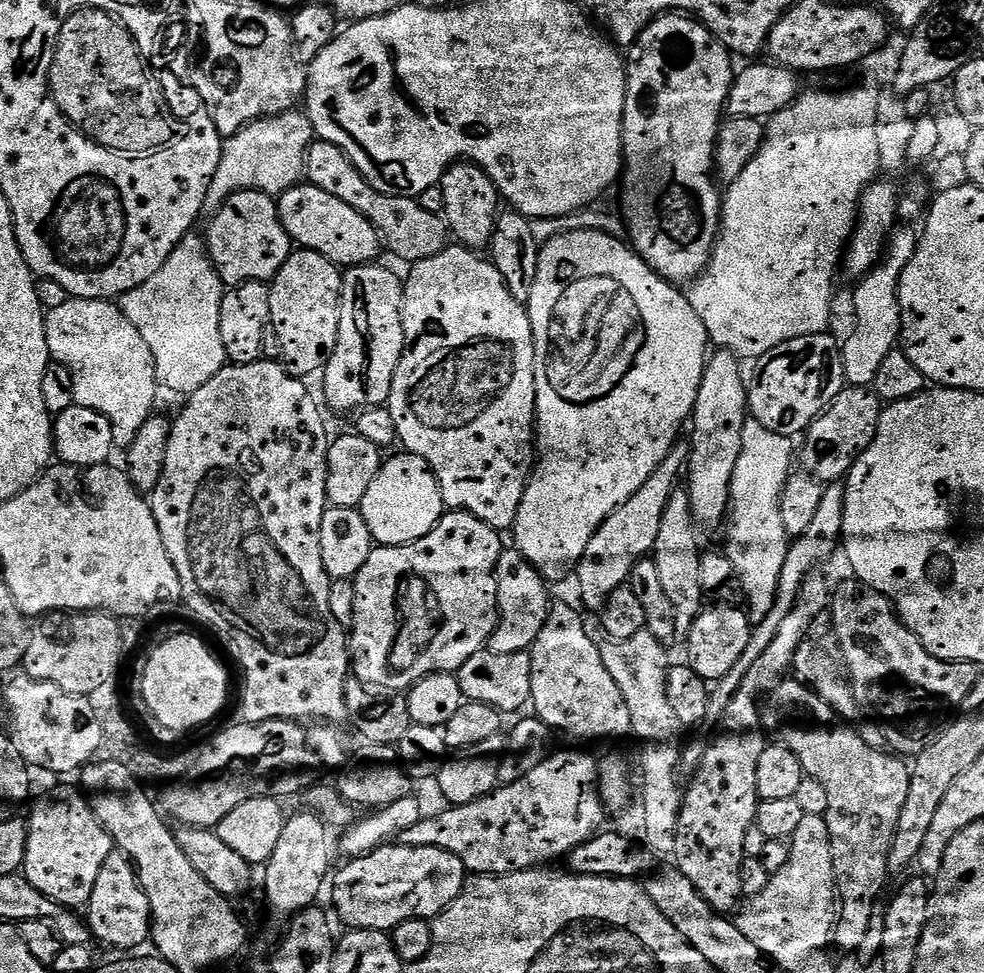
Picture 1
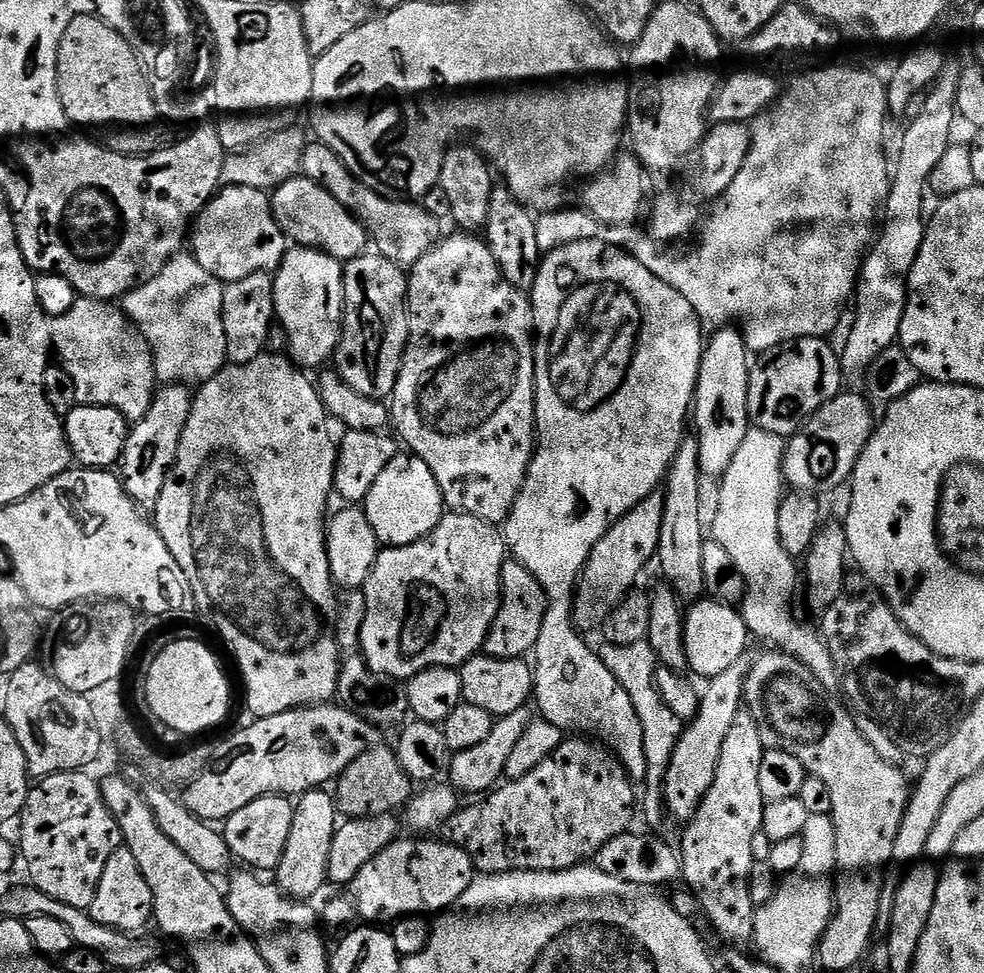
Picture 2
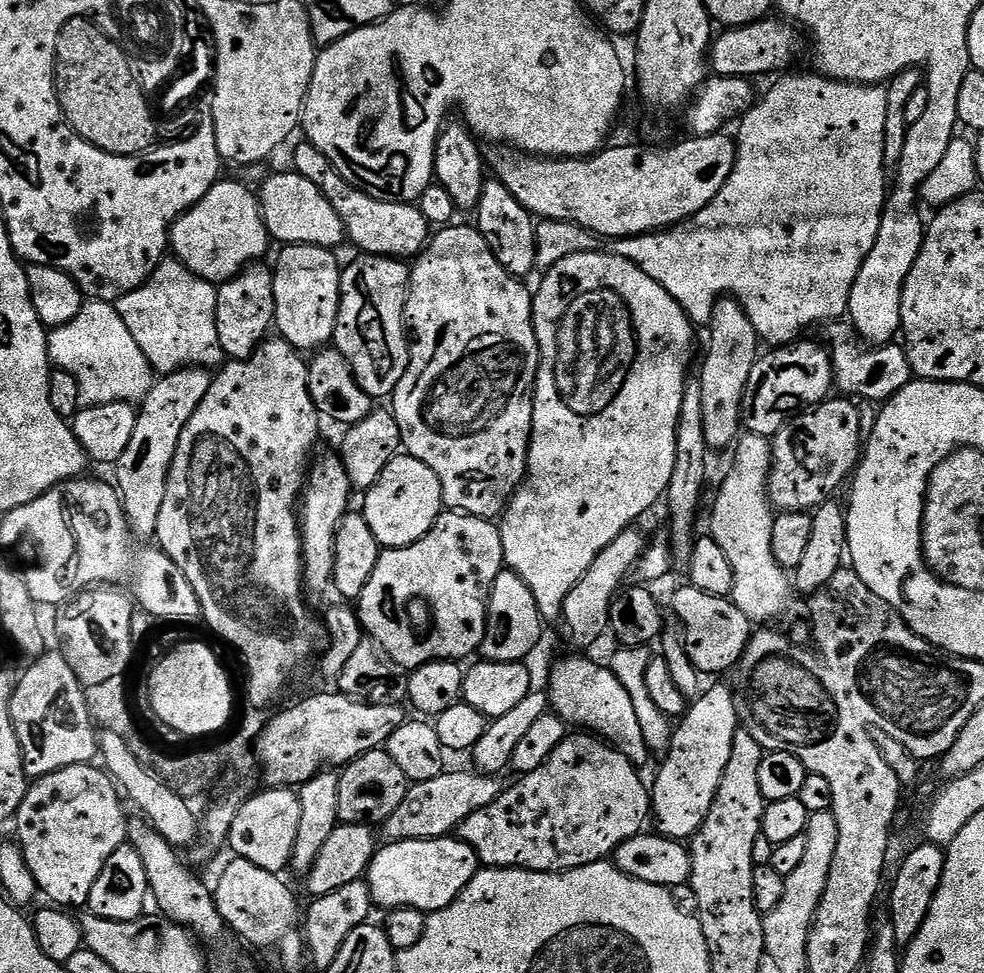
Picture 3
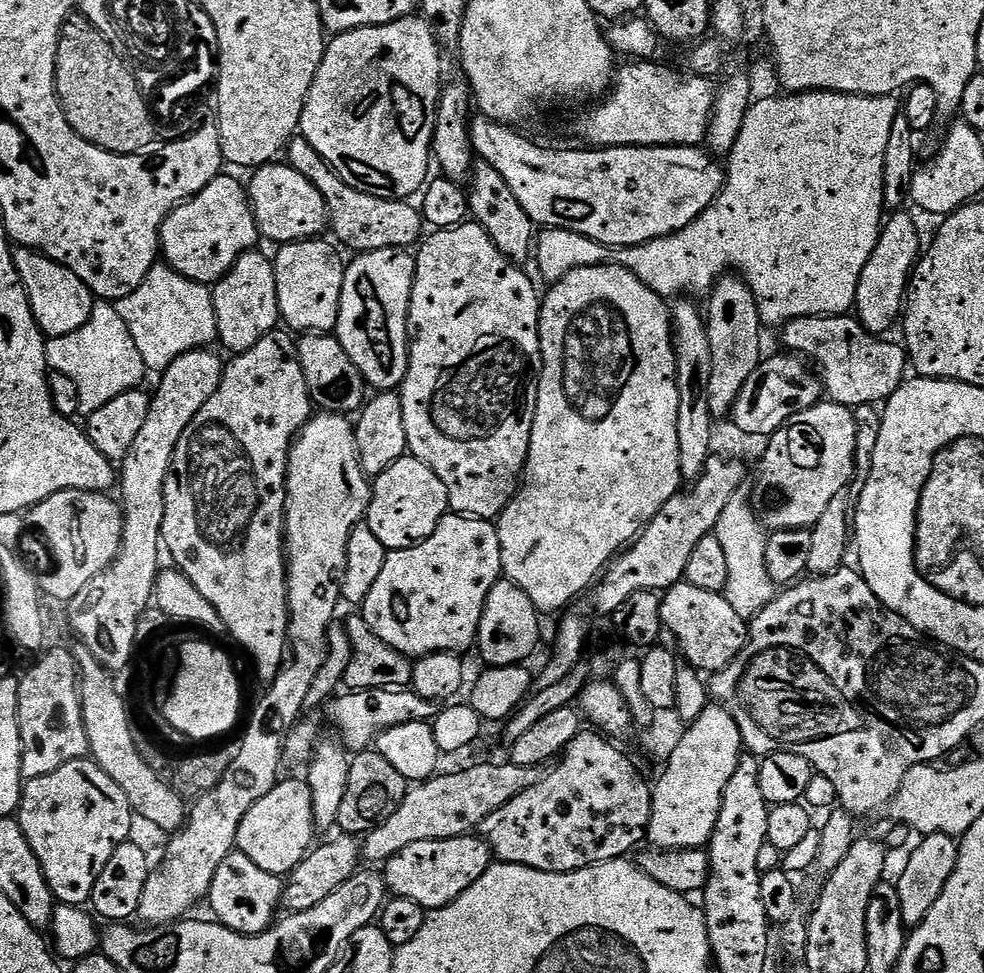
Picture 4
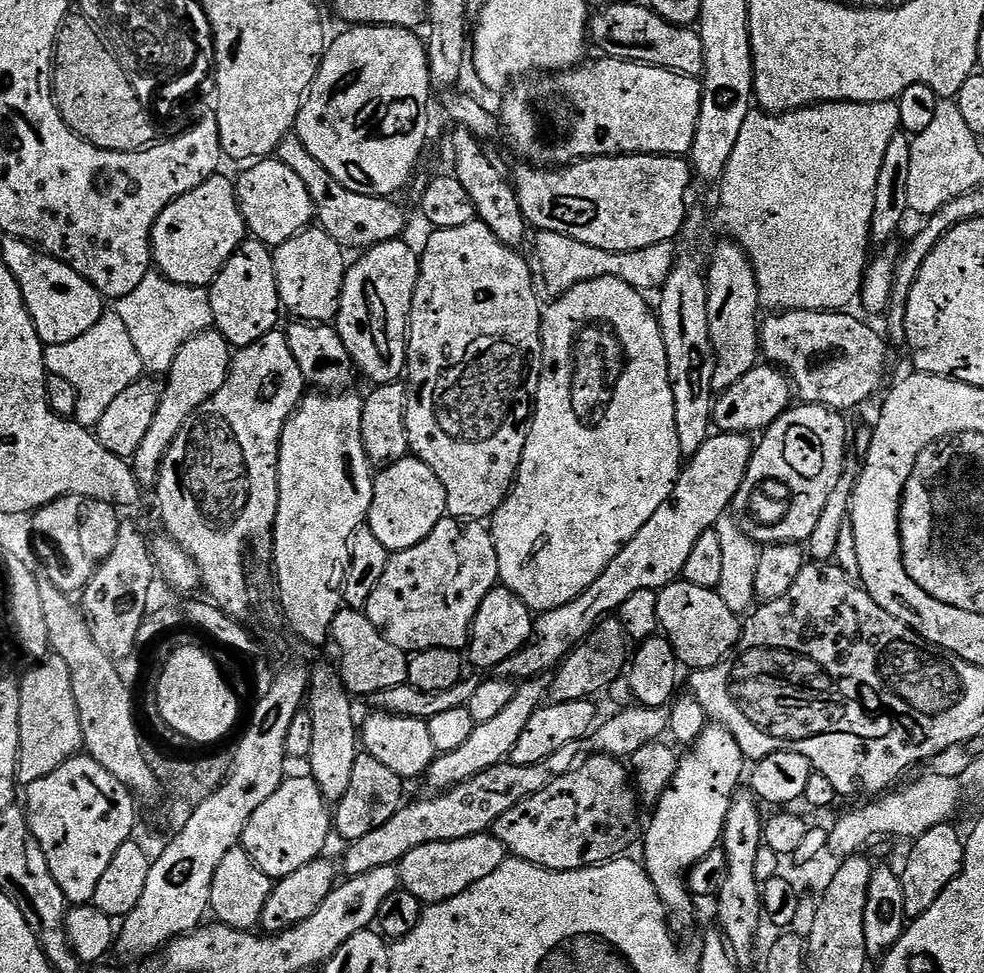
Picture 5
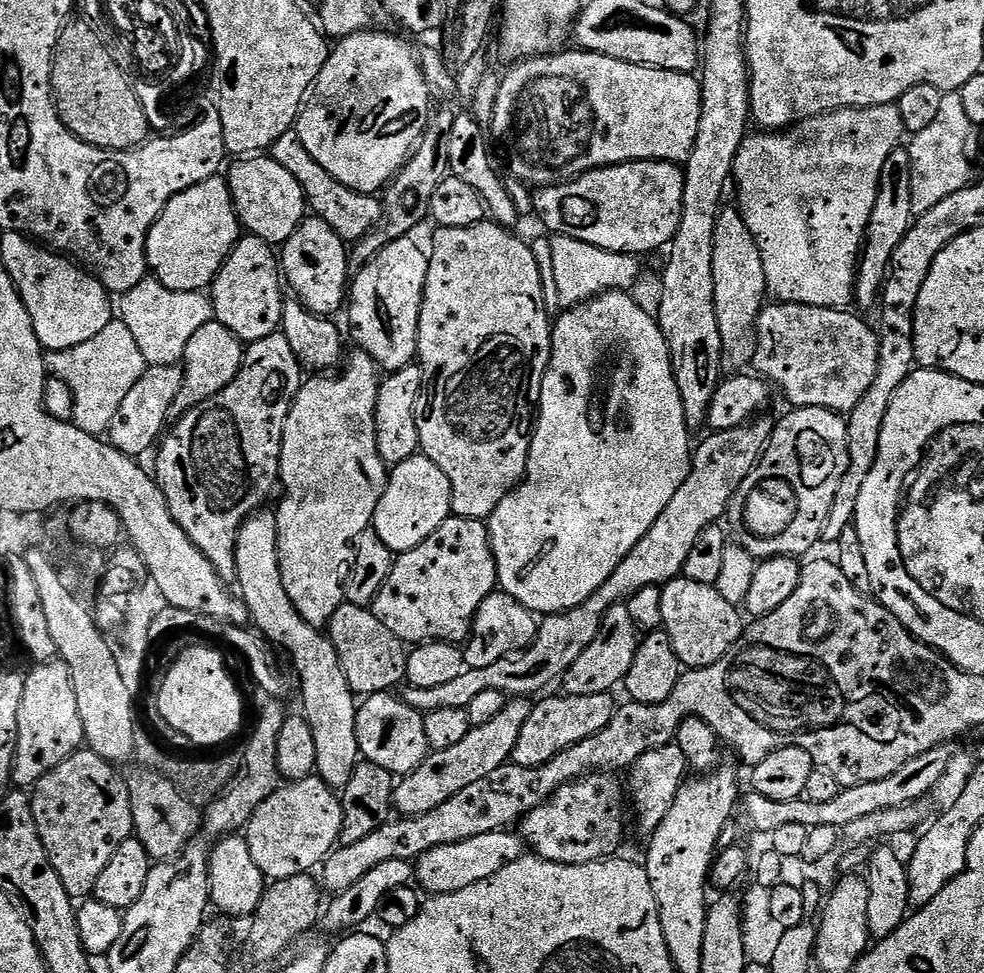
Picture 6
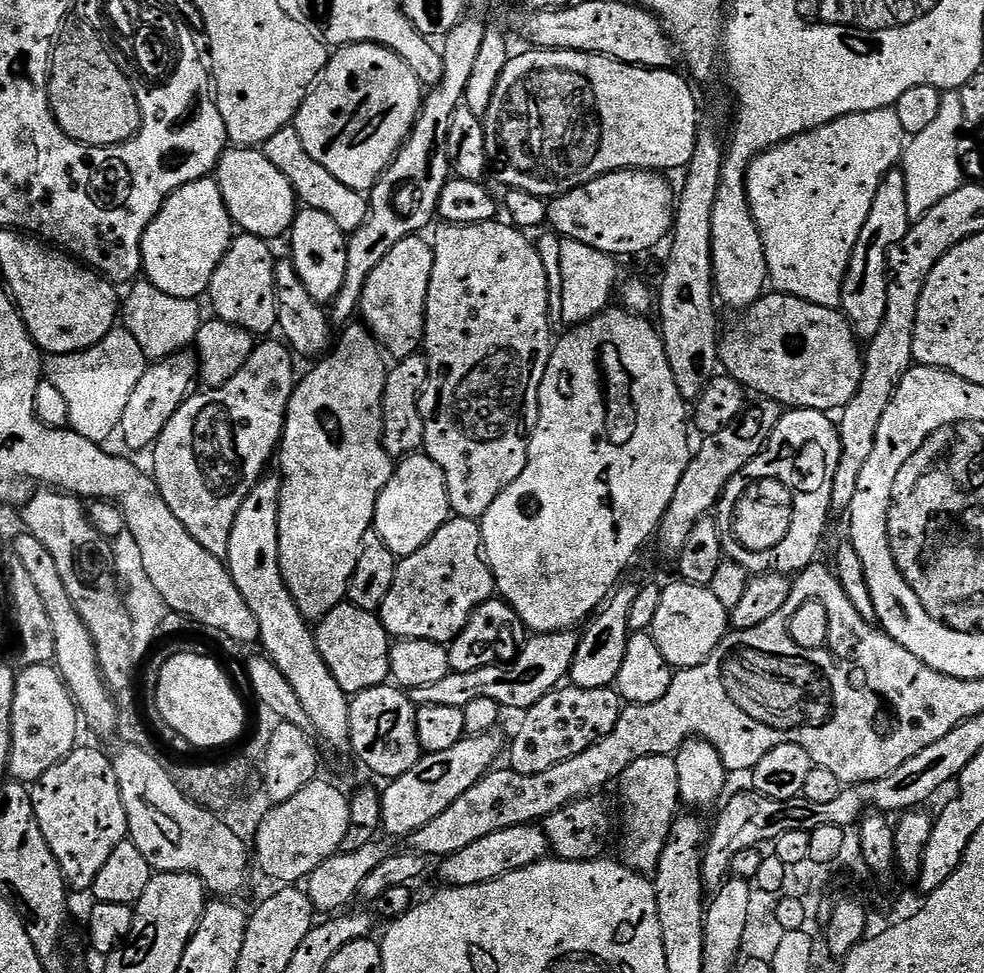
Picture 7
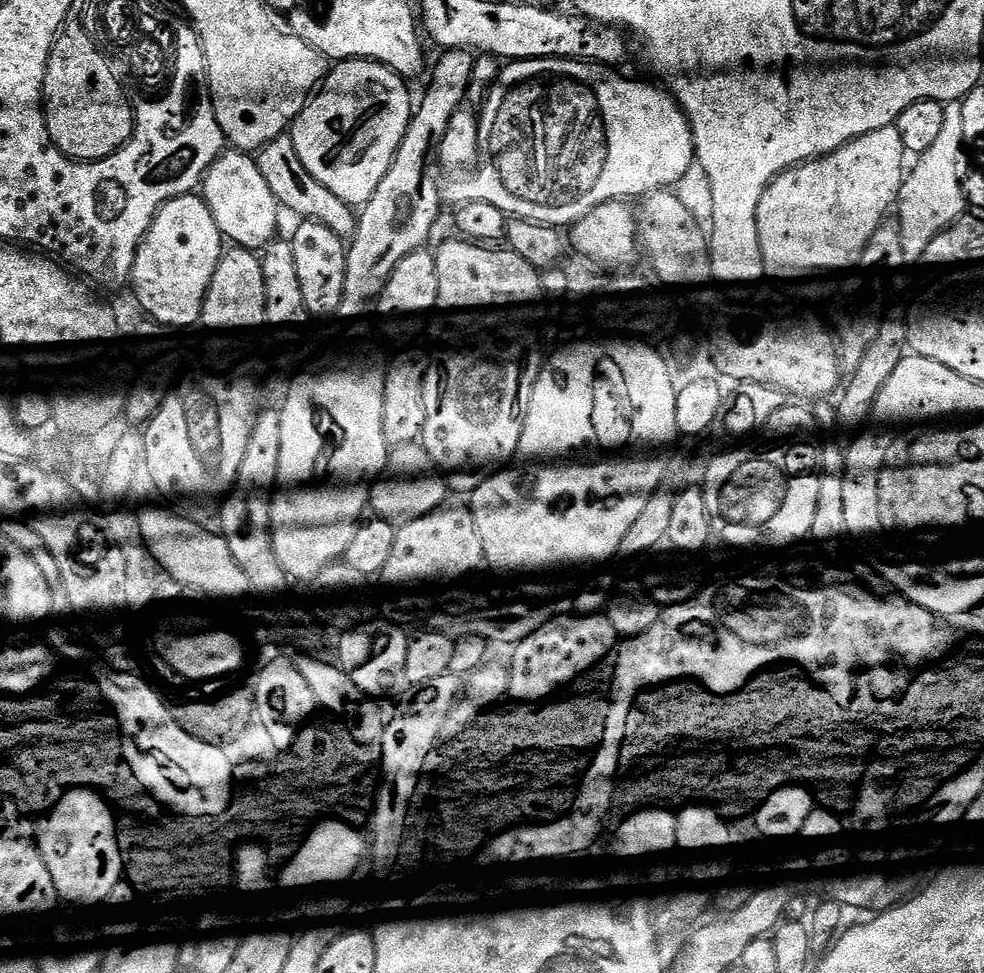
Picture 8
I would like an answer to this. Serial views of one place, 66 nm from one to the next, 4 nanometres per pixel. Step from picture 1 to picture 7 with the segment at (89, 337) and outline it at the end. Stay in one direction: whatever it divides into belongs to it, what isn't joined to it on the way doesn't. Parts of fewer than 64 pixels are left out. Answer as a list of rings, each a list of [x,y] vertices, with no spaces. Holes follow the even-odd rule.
[[[117,326],[104,335],[94,346],[84,348],[81,352],[71,352],[61,356],[49,355],[42,364],[43,379],[48,380],[58,390],[58,394],[64,400],[64,407],[68,410],[68,423],[73,432],[82,434],[82,438],[90,438],[97,442],[105,442],[119,429],[122,410],[126,410],[126,402],[130,400],[130,394],[134,394],[134,386],[138,386],[138,378],[150,367],[147,356],[142,354],[142,346],[138,346],[138,340],[134,334],[130,334],[127,328]]]

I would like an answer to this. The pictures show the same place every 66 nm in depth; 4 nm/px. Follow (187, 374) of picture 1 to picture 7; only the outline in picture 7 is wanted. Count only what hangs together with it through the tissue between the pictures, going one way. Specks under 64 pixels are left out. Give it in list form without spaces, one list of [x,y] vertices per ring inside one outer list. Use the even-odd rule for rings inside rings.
[[[147,282],[133,283],[128,290],[128,297],[125,300],[123,297],[122,300],[122,324],[130,334],[134,334],[138,346],[142,346],[142,354],[149,361],[165,360],[167,356],[187,349],[195,341],[202,323],[199,303],[196,300],[162,294],[158,286]]]

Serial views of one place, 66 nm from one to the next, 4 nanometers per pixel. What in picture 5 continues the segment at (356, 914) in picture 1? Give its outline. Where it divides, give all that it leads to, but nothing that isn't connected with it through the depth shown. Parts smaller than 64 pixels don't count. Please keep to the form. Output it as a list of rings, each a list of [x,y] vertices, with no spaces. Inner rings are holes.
[[[481,834],[470,838],[458,838],[450,842],[430,842],[418,846],[418,850],[410,850],[398,865],[400,884],[403,891],[414,894],[425,904],[440,904],[444,900],[462,894],[474,882],[482,882],[502,866],[506,853],[502,842],[491,834]]]

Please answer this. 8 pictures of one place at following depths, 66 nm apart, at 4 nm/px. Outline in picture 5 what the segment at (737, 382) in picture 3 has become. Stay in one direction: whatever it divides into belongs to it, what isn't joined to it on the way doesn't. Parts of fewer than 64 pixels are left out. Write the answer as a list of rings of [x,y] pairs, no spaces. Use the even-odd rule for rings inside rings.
[[[735,242],[727,243],[717,248],[716,253],[712,256],[712,265],[707,265],[706,268],[711,337],[714,338],[714,350],[716,351],[716,365],[714,366],[714,393],[716,394],[734,386],[734,382],[738,382],[738,378],[746,378],[746,374],[750,374],[750,370],[757,367],[762,356],[760,346],[762,331],[762,315],[760,316],[760,312],[762,313],[762,305],[756,271],[752,265],[752,259],[739,244]]]

